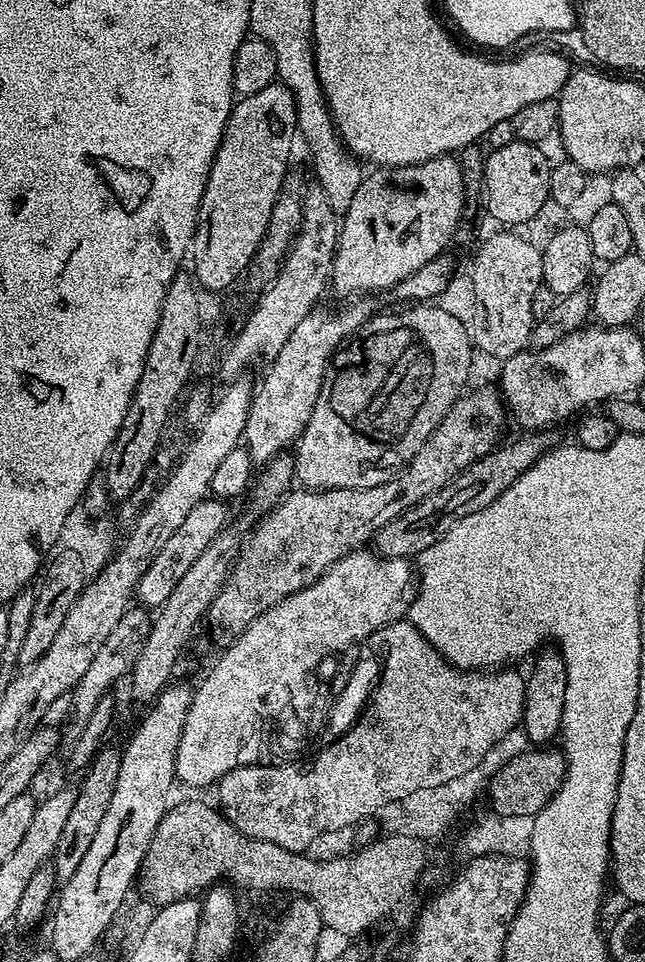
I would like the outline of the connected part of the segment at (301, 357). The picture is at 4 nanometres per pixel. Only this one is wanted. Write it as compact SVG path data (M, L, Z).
M360 300L337 312L317 306L306 314L306 318L302 318L302 322L298 322L298 326L294 326L290 338L286 338L284 345L271 357L272 365L252 397L242 440L252 457L253 465L263 466L296 444L304 433L304 427L310 422L310 414L314 414L318 394L330 372L328 359L332 351L351 332L352 335L359 333L373 312L368 300Z

